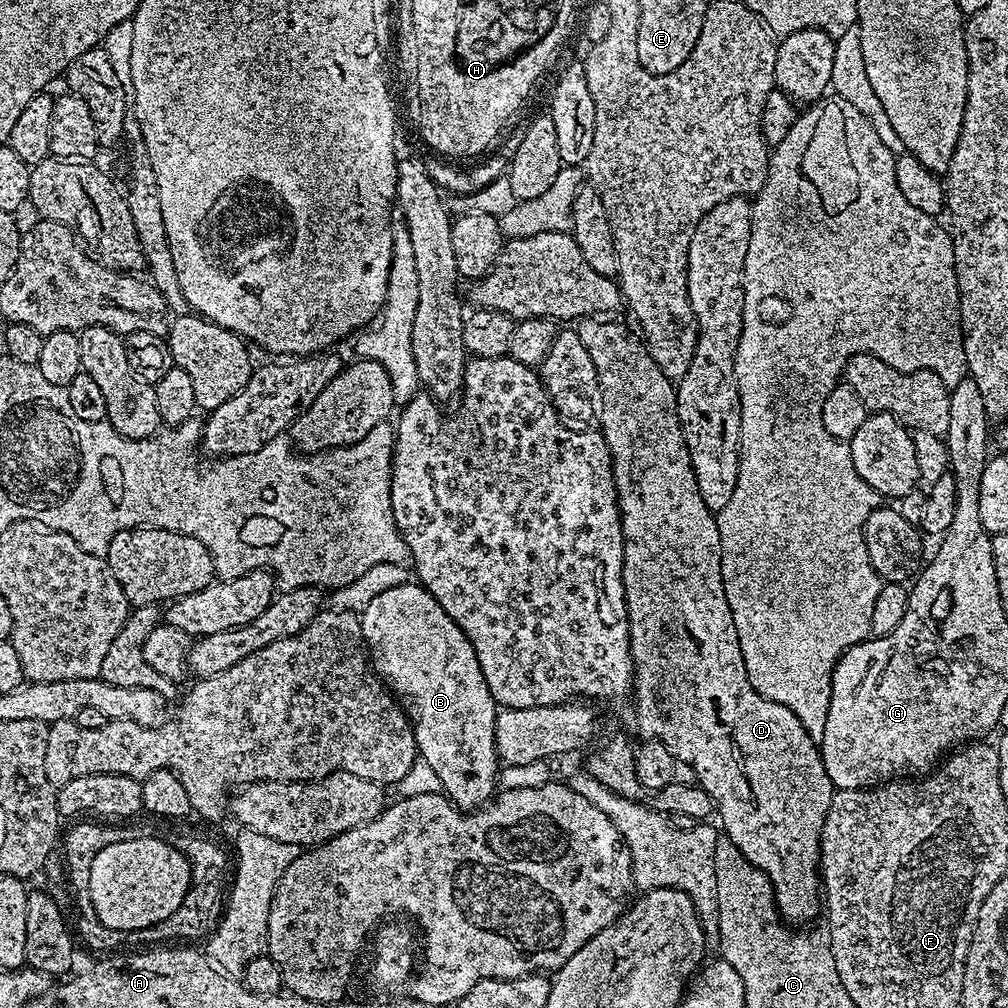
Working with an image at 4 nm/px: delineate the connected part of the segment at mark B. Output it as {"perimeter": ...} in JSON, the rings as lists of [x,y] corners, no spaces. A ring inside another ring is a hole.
{"perimeter":[[[409,582],[402,586],[394,586],[394,590],[386,590],[383,594],[378,594],[378,598],[373,598],[370,606],[366,606],[363,612],[359,613],[360,625],[364,631],[364,641],[368,644],[368,651],[372,667],[376,669],[381,680],[397,697],[404,696],[403,703],[406,705],[407,711],[410,713],[410,719],[413,728],[416,730],[416,750],[421,761],[428,763],[428,768],[434,775],[440,779],[443,795],[449,797],[453,804],[461,810],[472,810],[477,806],[483,806],[493,799],[496,788],[496,764],[498,765],[498,757],[496,754],[496,714],[498,705],[496,699],[490,694],[490,690],[486,686],[486,678],[480,669],[478,658],[474,654],[474,646],[466,638],[466,634],[457,626],[450,618],[450,614],[446,614],[446,610],[442,610],[442,606],[436,601],[427,588],[416,582]]]}

